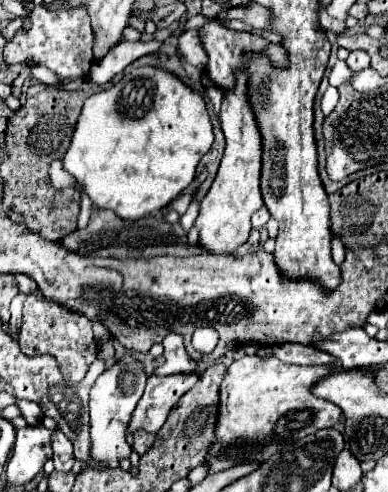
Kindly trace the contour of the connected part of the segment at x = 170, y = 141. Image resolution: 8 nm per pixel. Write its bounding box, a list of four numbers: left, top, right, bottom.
[64,67,212,221]

